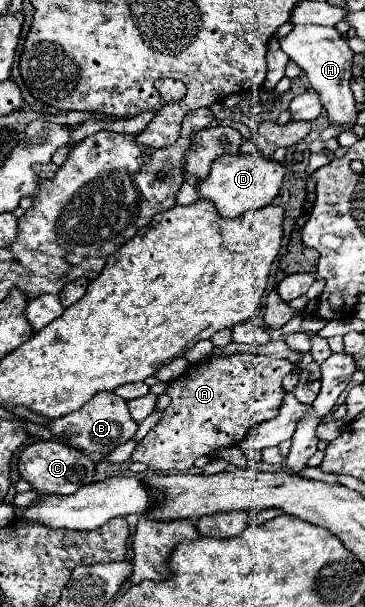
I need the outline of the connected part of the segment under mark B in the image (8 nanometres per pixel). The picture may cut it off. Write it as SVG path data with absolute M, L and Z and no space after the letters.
M101 392L95 394L83 408L79 408L77 412L71 412L69 416L61 418L61 420L53 420L49 422L49 430L53 432L55 438L59 438L61 442L85 452L87 456L91 456L93 460L105 458L109 452L113 452L117 446L125 444L127 440L133 438L133 434L137 432L137 422L131 418L131 414L127 412L127 402L121 400L115 392Z

